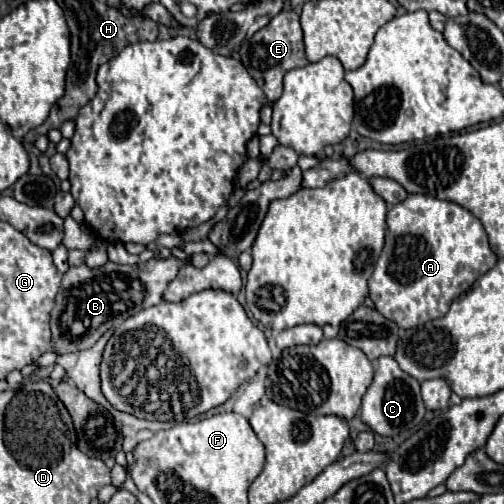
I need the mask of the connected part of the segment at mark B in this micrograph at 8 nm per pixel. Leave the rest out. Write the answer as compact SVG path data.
M176 258L148 260L148 268L114 262L106 262L100 268L88 268L86 264L70 266L50 312L50 352L62 356L92 348L96 340L114 326L114 320L126 320L128 316L158 304L166 286L176 278L182 266L184 262Z

